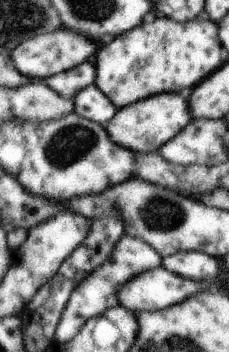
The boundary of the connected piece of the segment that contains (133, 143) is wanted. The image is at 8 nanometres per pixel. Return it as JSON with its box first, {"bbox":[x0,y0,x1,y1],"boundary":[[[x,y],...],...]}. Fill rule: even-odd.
{"bbox":[104,93,190,154],"boundary":[[[159,93],[118,108],[117,114],[113,116],[111,122],[105,124],[104,128],[110,140],[116,145],[133,153],[147,154],[157,152],[162,144],[177,135],[190,121],[189,103],[181,100],[178,94]]]}

